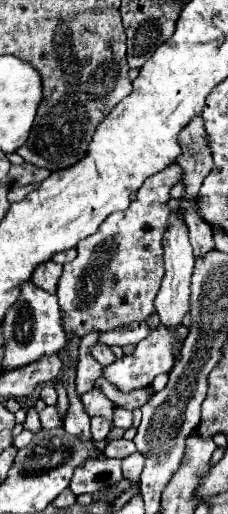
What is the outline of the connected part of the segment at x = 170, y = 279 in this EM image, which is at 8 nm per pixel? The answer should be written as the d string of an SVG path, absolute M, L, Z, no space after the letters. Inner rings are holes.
M178 210L172 212L172 224L168 224L168 232L164 232L164 264L166 264L166 274L160 286L160 292L154 300L156 312L160 316L160 322L168 328L176 328L182 322L182 316L190 310L190 278L192 278L192 268L194 268L194 256L192 256L192 246L188 238L188 226L182 222L182 216Z

